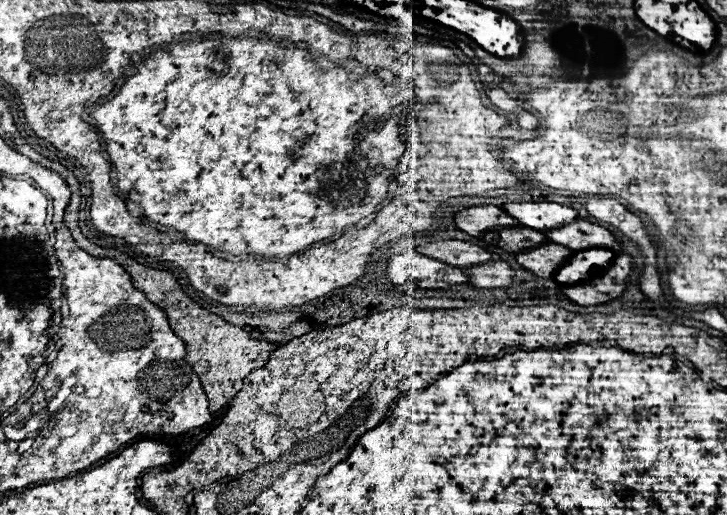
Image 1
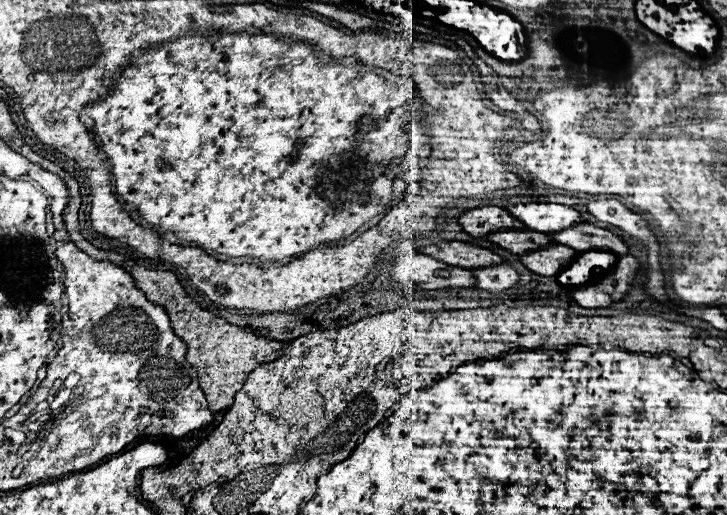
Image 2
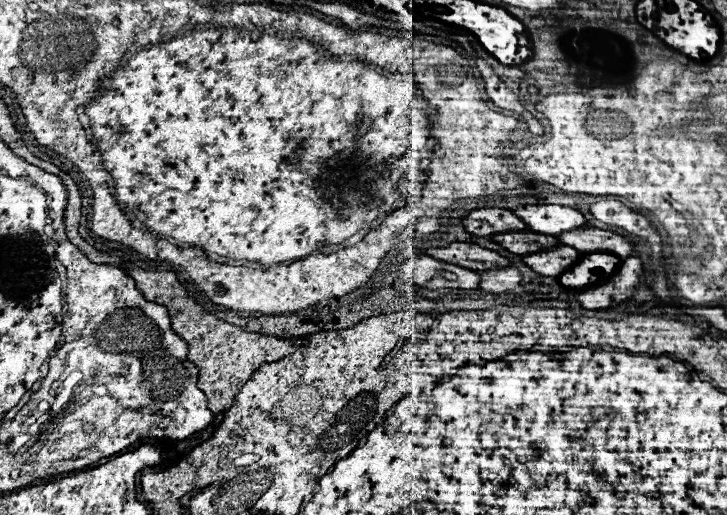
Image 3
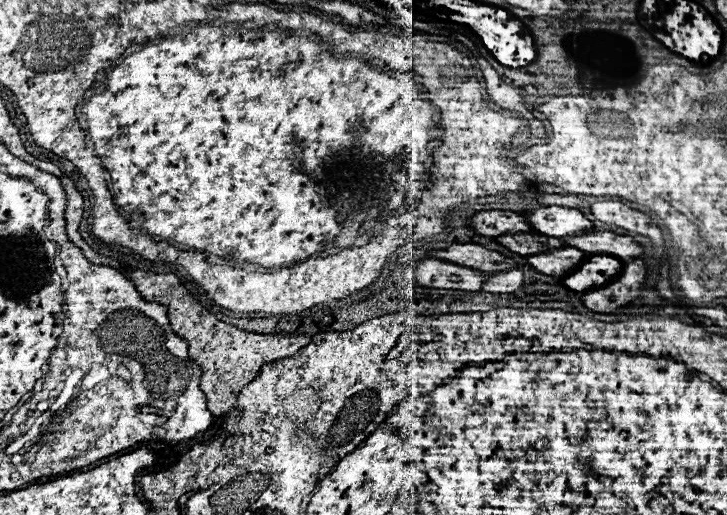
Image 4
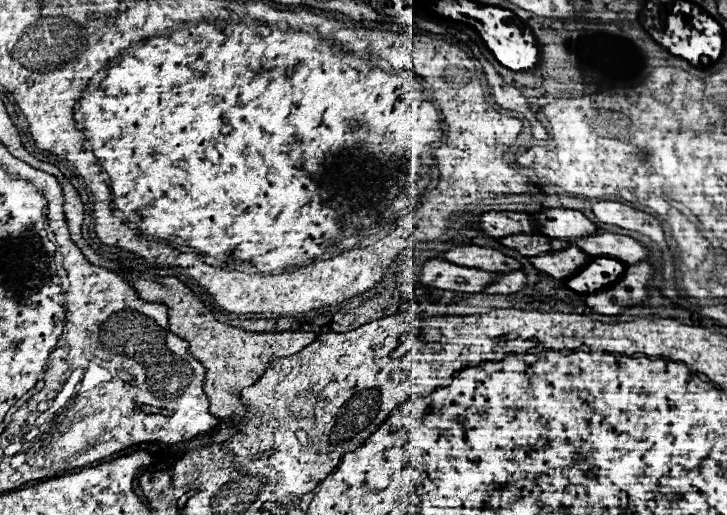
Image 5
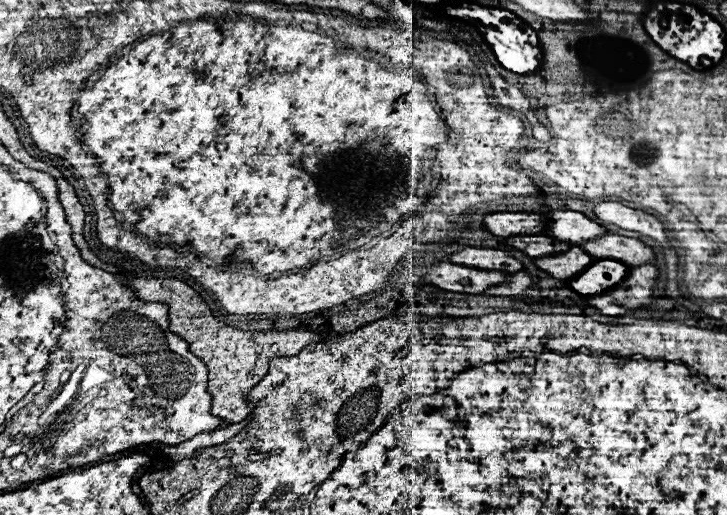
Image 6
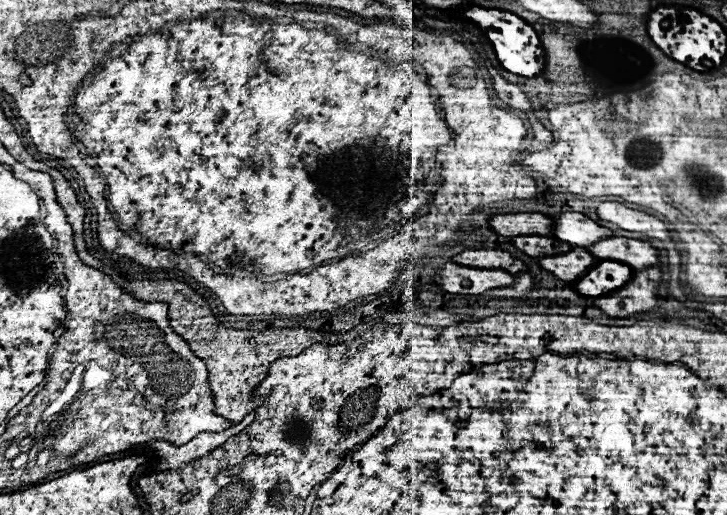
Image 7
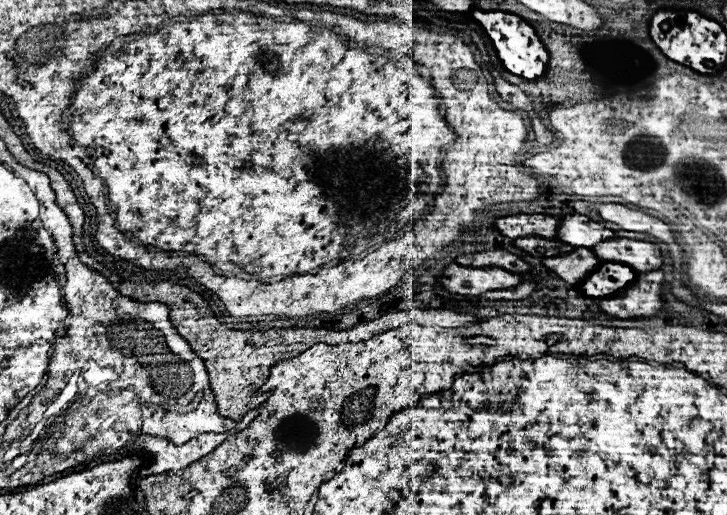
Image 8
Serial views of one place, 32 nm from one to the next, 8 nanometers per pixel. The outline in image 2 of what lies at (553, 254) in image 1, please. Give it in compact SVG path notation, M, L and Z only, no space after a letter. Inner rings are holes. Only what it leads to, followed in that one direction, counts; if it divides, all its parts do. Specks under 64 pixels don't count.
M554 244L554 248L542 248L542 252L528 252L526 256L520 256L520 262L540 276L558 276L576 258L576 254L578 252L572 248Z

